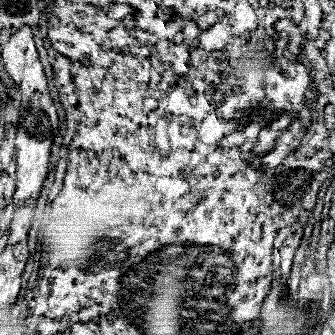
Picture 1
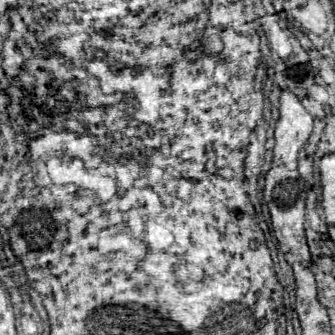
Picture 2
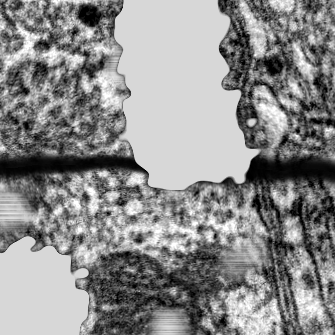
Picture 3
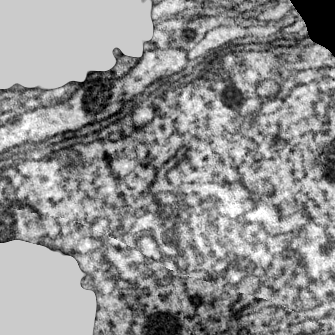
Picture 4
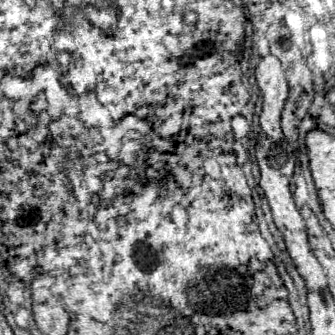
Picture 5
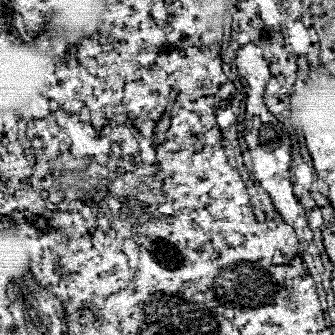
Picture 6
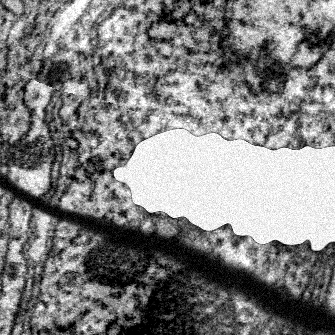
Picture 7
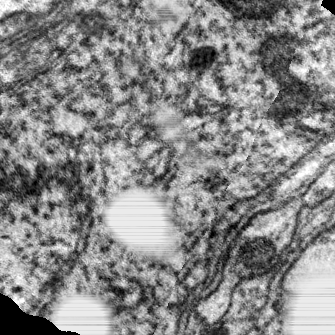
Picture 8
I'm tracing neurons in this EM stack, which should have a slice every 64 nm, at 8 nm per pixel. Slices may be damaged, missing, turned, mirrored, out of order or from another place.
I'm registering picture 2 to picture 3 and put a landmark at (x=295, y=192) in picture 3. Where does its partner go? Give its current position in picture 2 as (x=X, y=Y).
(x=311, y=251)

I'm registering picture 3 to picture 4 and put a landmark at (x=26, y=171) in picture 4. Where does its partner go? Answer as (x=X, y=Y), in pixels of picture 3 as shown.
(x=258, y=230)

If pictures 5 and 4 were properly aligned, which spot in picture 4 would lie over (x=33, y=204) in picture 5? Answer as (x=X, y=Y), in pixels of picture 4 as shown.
(x=169, y=319)

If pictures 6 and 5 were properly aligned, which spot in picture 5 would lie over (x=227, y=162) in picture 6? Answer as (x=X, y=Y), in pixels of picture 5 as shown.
(x=239, y=167)

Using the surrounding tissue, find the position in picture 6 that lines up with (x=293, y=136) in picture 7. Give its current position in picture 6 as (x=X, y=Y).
(x=36, y=115)

